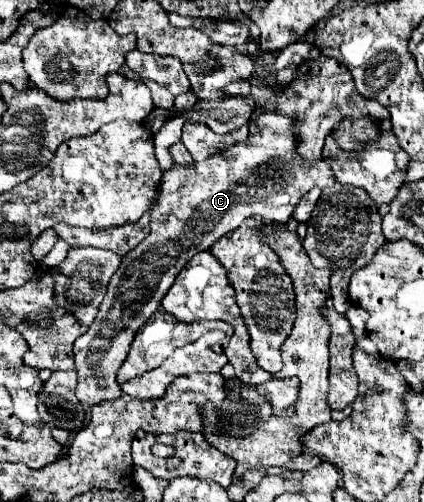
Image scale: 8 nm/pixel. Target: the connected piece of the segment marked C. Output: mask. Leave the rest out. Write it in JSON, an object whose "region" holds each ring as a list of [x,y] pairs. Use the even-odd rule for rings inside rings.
{"region":[[[277,111],[257,115],[249,123],[249,137],[231,145],[227,151],[193,167],[173,165],[165,171],[159,197],[151,209],[149,235],[123,257],[117,273],[109,281],[95,321],[89,325],[89,331],[75,341],[73,355],[79,373],[75,393],[81,405],[89,407],[121,397],[115,377],[129,353],[129,345],[141,325],[161,307],[163,295],[197,253],[197,245],[203,245],[203,251],[211,249],[217,239],[255,215],[267,221],[287,223],[299,199],[313,187],[333,187],[333,171],[325,161],[303,161],[297,153],[293,119]]]}

